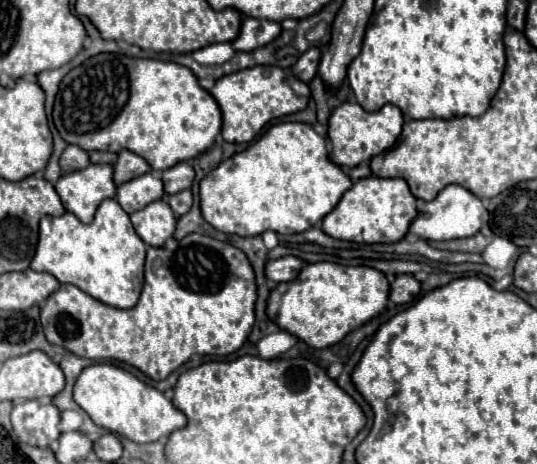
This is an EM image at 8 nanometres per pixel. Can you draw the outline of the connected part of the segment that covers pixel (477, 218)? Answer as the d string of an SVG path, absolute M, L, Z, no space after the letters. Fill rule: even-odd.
M451 184L443 188L437 198L431 202L419 202L419 216L411 224L409 232L425 238L425 240L453 240L453 238L469 238L477 234L489 222L489 212L483 206L483 200L465 190L463 186Z

